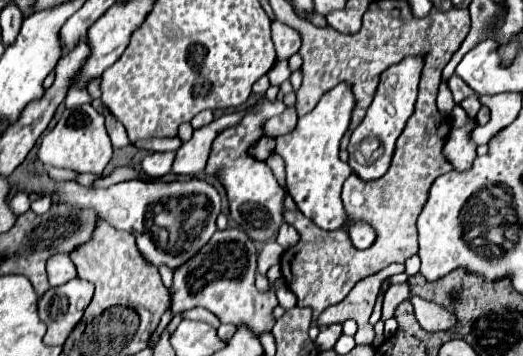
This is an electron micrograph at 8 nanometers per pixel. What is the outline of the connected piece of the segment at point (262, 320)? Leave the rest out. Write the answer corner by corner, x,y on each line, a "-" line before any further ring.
243,229
217,231
209,245
197,253
191,261
181,265
173,277
173,313
181,313
193,307
205,307
219,317
221,323
235,327
247,327
255,337
269,333
275,325
273,309
277,307
275,291
261,293
255,287
257,273
257,249

